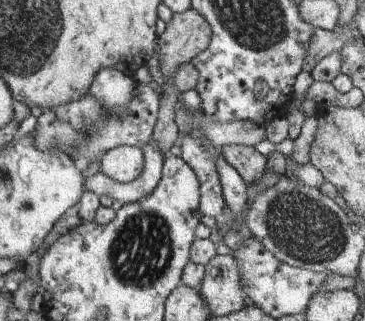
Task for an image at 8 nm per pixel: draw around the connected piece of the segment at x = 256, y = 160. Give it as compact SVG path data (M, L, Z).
M225 145L219 154L231 168L238 172L245 184L251 184L264 175L266 158L257 153L253 147L243 145Z

